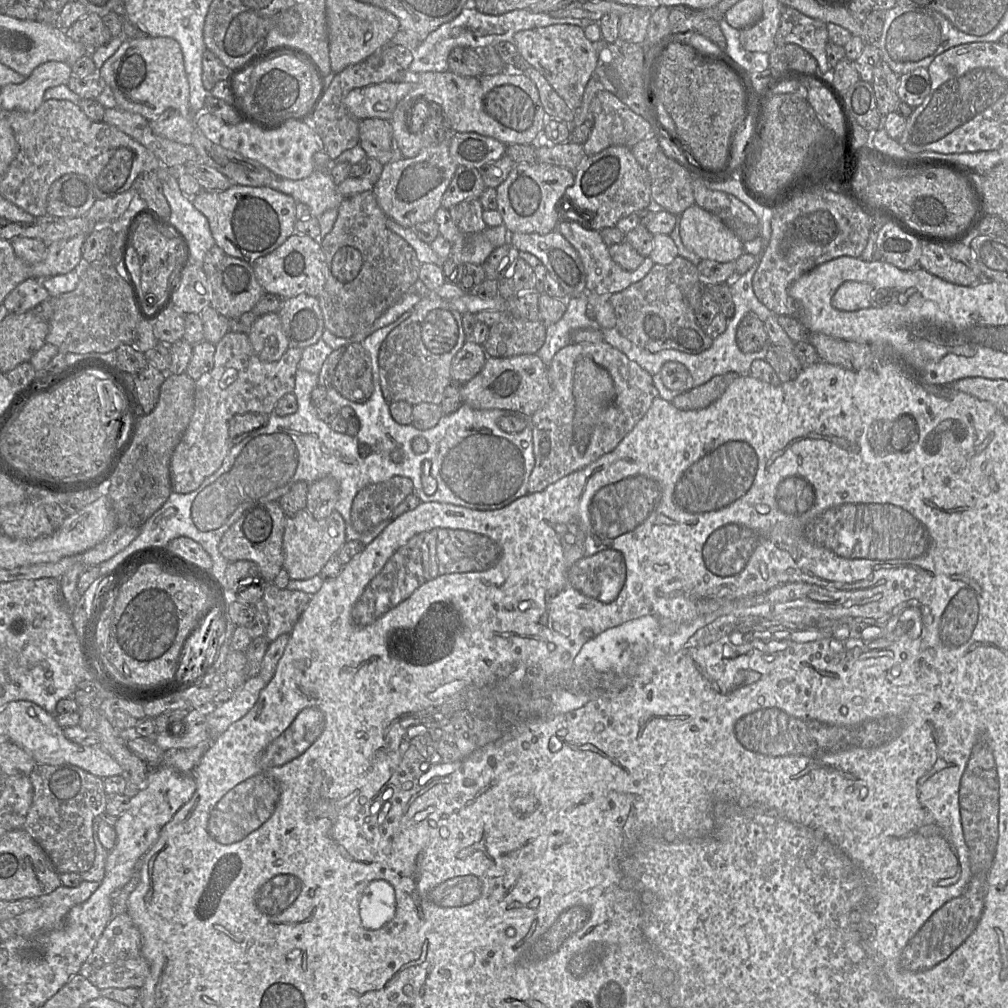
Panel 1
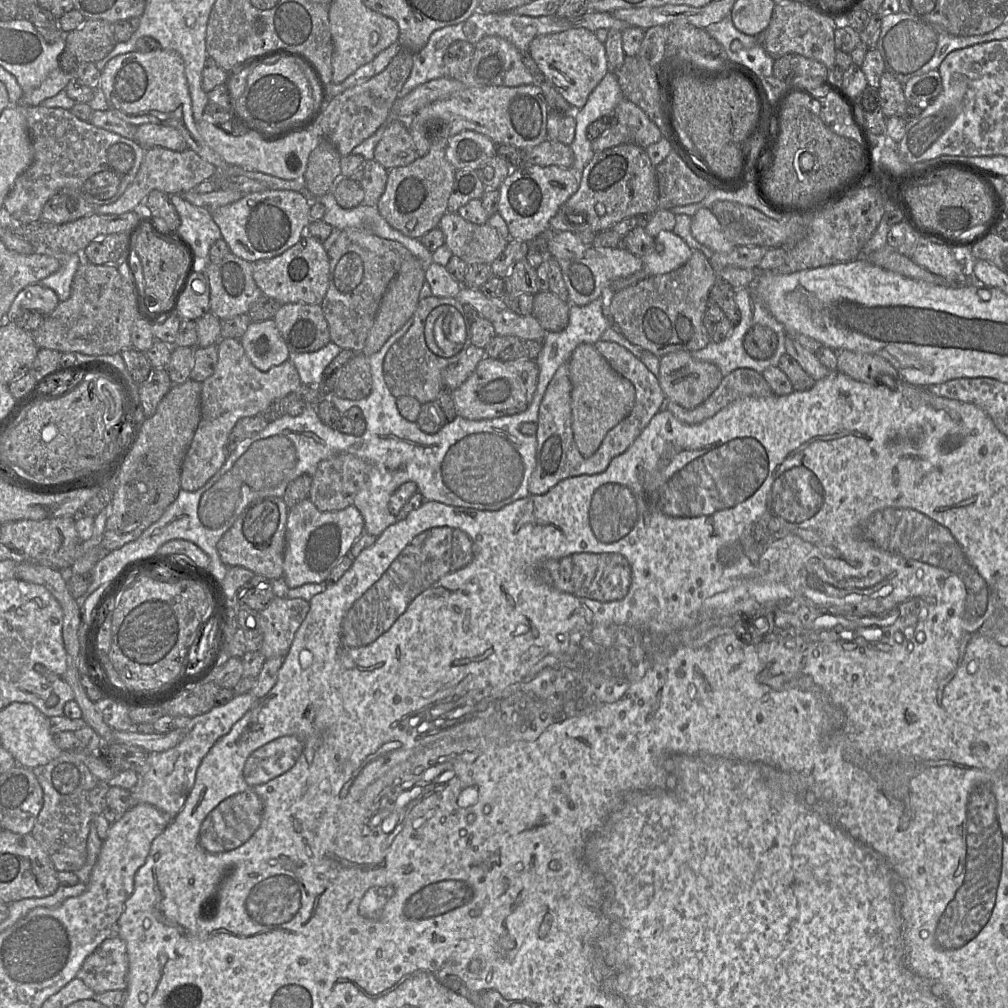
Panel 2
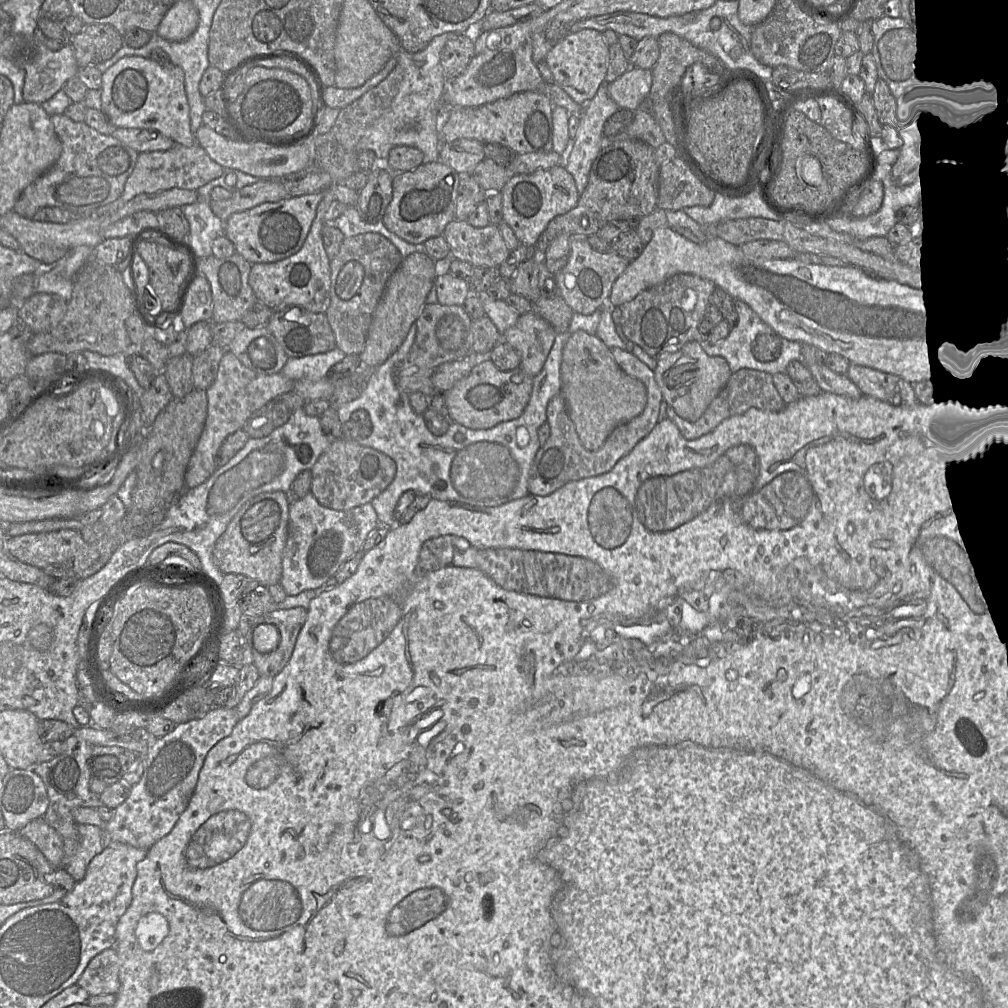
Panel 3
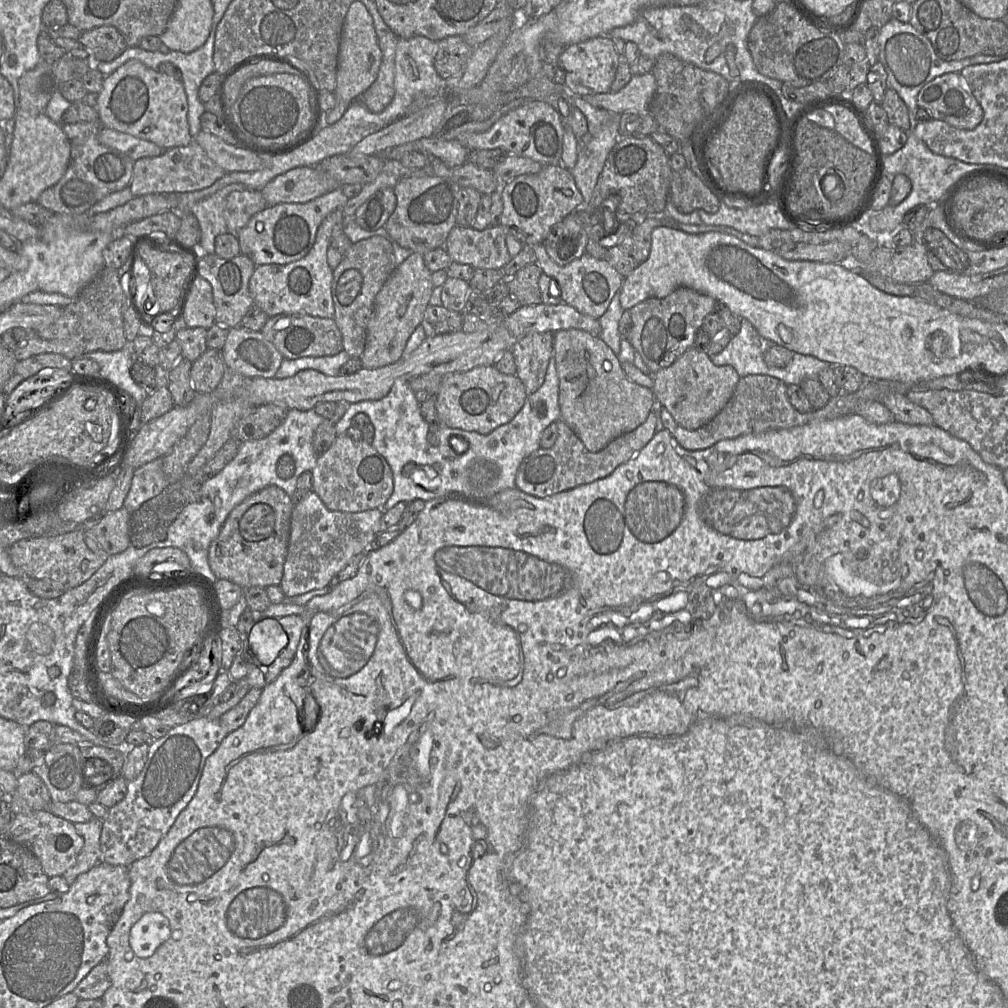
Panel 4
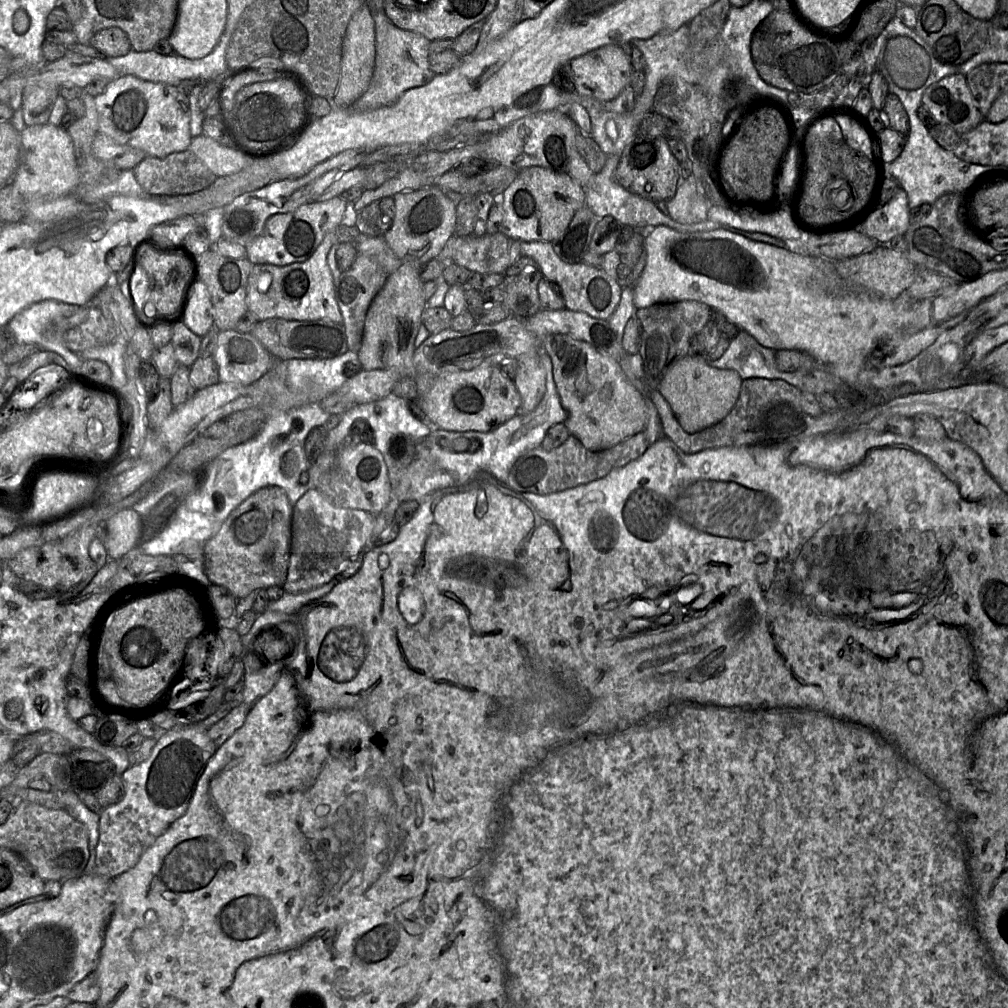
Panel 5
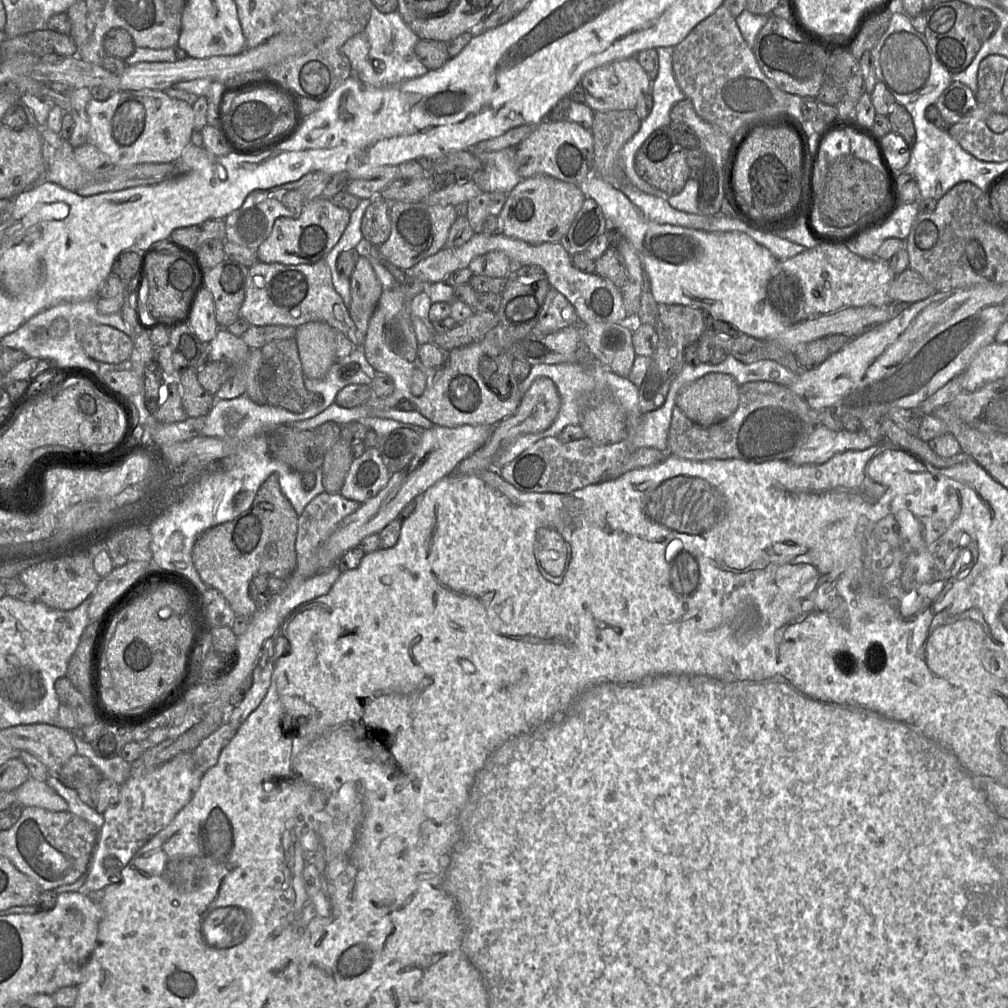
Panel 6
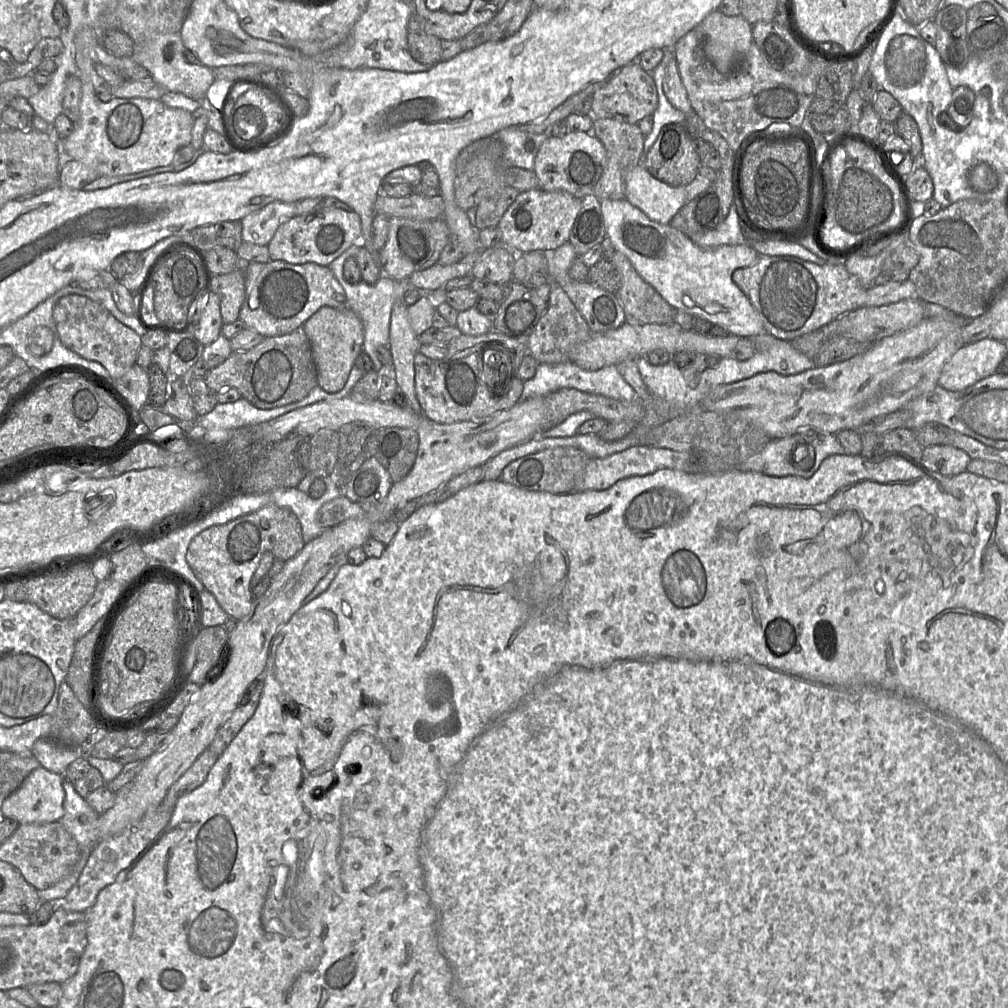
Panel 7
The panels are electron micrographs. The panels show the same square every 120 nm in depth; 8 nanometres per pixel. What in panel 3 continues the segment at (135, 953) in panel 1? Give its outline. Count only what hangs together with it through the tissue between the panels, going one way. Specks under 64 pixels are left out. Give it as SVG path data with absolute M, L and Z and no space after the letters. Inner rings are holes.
M109 948L91 959L77 984L89 996L116 994L120 988L119 959L114 948Z

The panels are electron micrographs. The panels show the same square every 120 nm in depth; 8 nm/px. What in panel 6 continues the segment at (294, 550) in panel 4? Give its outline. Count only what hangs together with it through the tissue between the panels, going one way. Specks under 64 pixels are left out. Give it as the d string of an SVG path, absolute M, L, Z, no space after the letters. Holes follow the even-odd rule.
M326 491L317 495L308 503L303 513L298 516L295 542L296 568L294 573L298 573L306 579L319 573L319 548L335 531L341 521L355 512L360 505L357 501L349 500L340 493L327 493Z

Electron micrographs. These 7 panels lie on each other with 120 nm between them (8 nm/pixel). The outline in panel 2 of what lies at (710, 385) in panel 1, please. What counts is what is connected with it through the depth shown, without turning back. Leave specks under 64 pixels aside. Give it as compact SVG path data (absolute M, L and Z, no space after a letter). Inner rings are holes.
M740 368L725 376L715 391L699 406L686 409L673 401L667 401L665 408L681 422L694 425L714 416L735 400L768 397L773 394L761 373L749 368Z

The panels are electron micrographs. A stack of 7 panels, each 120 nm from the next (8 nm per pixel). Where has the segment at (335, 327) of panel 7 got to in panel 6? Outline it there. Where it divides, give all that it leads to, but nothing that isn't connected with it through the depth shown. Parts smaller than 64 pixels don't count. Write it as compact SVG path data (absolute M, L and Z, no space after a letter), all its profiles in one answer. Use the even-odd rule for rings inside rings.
M324 322L297 327L295 340L305 377L322 379L336 361L335 329Z

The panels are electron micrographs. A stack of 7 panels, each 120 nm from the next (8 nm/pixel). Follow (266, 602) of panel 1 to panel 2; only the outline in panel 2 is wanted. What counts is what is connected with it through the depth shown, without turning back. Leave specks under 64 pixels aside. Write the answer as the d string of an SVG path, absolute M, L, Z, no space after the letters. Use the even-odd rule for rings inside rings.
M274 596L270 603L259 611L260 630L263 634L260 651L266 659L286 656L309 608L309 601L303 598Z

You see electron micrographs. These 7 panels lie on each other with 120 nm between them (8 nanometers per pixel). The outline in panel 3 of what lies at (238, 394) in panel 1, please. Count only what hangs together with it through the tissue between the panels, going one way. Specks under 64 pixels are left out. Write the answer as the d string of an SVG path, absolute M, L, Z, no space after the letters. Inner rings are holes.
M225 350L213 383L206 389L208 400L204 429L191 455L185 473L186 488L205 482L217 468L217 454L225 439L242 429L247 419L273 398L293 390L293 380L281 372L260 374L246 367L231 351Z

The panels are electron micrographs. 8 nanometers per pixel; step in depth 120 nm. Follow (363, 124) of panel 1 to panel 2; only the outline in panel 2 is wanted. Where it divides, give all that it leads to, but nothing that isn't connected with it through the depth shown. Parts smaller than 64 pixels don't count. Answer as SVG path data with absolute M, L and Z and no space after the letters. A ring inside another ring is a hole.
M390 112L390 121L384 131L384 134L374 150L374 160L381 164L385 169L404 167L418 158L415 144L407 128L398 120L392 117Z

